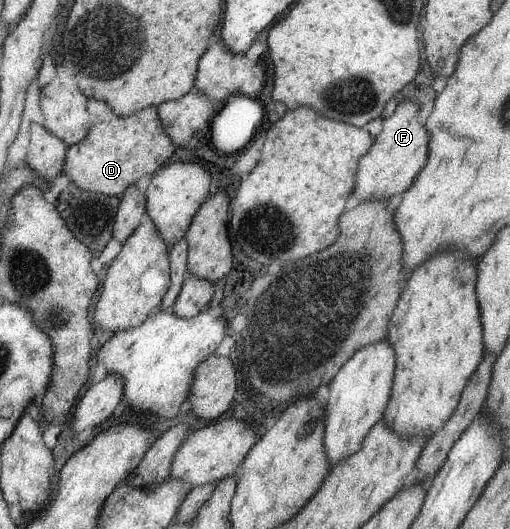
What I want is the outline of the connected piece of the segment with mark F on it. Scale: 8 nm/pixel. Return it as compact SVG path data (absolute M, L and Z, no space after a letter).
M406 98L396 107L389 118L382 120L382 132L373 138L374 144L365 156L360 158L355 180L355 195L362 200L390 200L408 190L416 176L427 164L430 136L424 125L418 121L420 107L416 99Z

